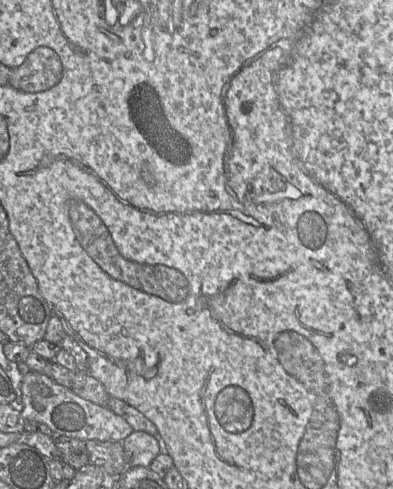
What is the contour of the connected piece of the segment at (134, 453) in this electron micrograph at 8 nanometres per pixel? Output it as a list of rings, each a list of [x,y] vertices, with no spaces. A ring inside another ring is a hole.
[[[133,431],[121,443],[126,455],[127,467],[149,467],[163,451],[156,437],[144,431]]]

